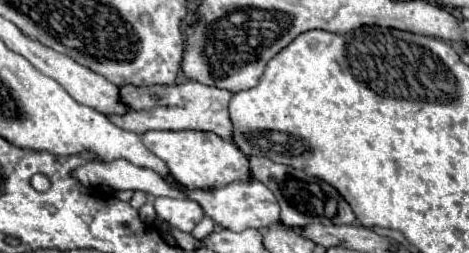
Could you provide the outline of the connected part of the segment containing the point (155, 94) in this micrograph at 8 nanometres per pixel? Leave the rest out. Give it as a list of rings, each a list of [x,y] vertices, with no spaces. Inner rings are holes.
[[[183,81],[175,85],[119,85],[119,99],[127,107],[125,115],[107,115],[109,121],[121,129],[133,133],[145,133],[149,129],[163,129],[163,131],[211,131],[217,133],[221,139],[231,141],[233,125],[229,119],[227,105],[233,93],[227,89],[203,85],[197,81]]]

